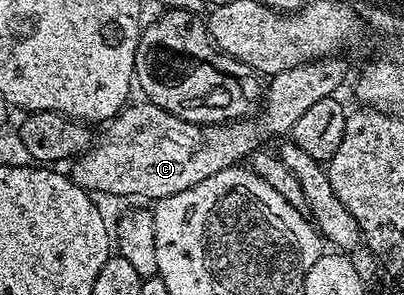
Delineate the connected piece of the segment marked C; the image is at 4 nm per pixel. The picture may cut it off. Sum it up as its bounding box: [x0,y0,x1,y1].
[70,56,344,203]

